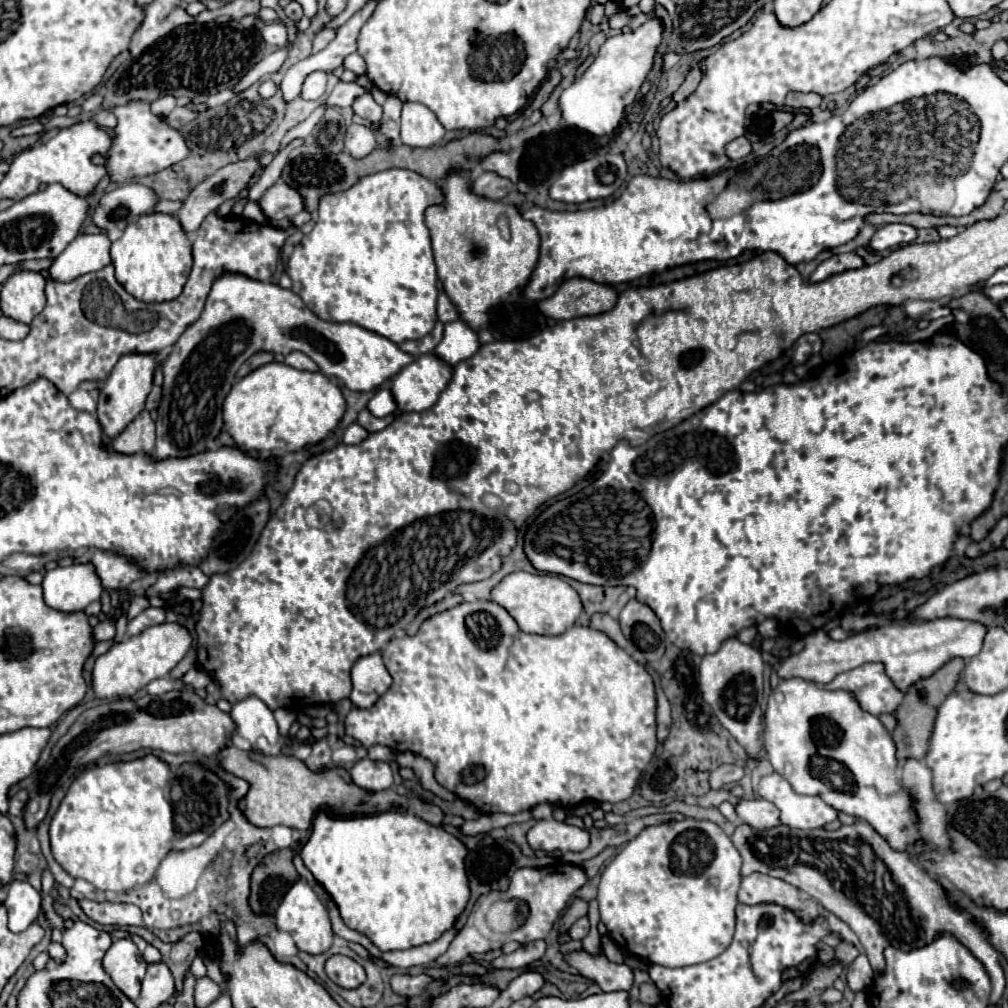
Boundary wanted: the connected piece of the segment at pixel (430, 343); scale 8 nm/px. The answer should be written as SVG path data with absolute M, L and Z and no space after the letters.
M437 321L435 329L429 335L425 335L419 341L403 341L399 347L403 351L433 351L437 347L437 343L441 341L441 337L443 337L443 323Z

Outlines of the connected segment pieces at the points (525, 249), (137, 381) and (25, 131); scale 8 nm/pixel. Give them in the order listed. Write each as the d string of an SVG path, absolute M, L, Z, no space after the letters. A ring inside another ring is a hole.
M451 173L445 185L447 203L443 207L429 207L427 209L427 225L433 239L433 253L437 263L437 273L443 283L445 293L449 295L451 303L459 311L459 319L467 323L473 331L479 331L489 325L489 309L499 303L521 299L519 291L527 287L531 274L536 266L540 253L539 233L531 221L525 221L519 211L511 205L503 205L491 199L481 199L469 191L467 181L459 173ZM499 219L509 219L511 237L505 239L499 231Z
M131 353L131 355L123 355L117 365L113 367L111 375L107 377L101 395L99 395L99 403L97 403L97 419L103 427L103 433L107 439L113 439L115 435L119 435L119 431L123 431L123 427L127 427L127 423L131 423L131 419L135 419L135 415L139 415L145 407L145 399L153 387L153 373L155 373L155 355L147 355L147 353Z
M35 120L31 125L20 126L17 127L17 129L13 129L11 135L13 135L13 137L23 137L23 135L41 134L43 129L45 129L45 127L43 127L39 121Z

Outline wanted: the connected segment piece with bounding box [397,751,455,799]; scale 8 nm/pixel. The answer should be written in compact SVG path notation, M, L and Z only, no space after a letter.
M399 753L397 755L397 763L403 767L403 765L407 765L407 767L411 767L413 771L415 771L415 777L421 781L421 785L423 785L423 789L427 789L427 791L431 791L431 793L435 793L435 795L439 795L439 797L443 797L443 799L455 799L455 795L451 793L451 791L447 791L445 787L441 787L437 781L435 781L435 777L433 777L433 765L427 761L427 759L423 759L423 757L419 757L419 755L415 755L415 753Z

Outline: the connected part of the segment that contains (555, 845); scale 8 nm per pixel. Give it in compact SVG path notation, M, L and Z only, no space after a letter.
M555 819L549 821L537 821L527 831L527 843L531 849L543 849L543 851L583 851L589 847L589 831L567 825Z

